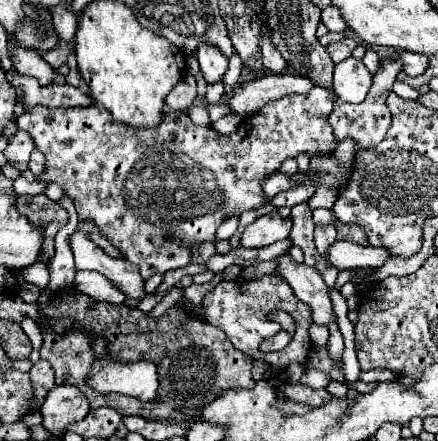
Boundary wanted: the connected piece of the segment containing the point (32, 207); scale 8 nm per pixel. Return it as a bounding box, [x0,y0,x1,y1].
[16,195,68,261]

